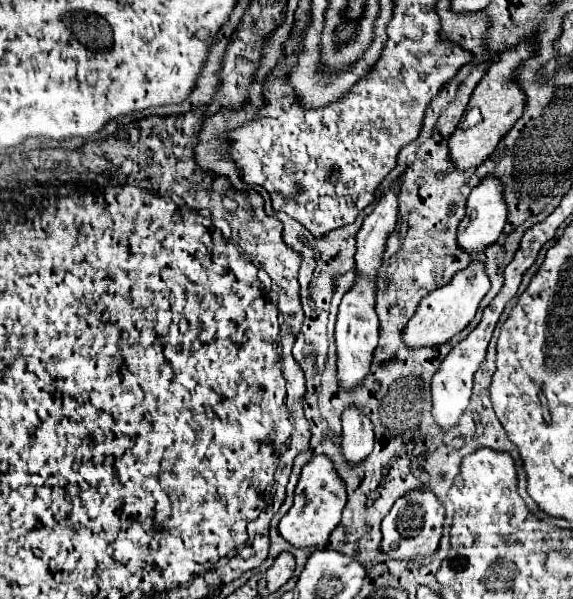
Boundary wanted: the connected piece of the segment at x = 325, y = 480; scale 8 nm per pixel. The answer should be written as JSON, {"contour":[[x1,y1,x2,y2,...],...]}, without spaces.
{"contour":[[316,455,302,469,294,493,294,505,278,525,280,535,294,547,322,547,328,541,330,533,340,523,344,505,346,505,346,487,344,481,338,477,332,459,326,455]]}

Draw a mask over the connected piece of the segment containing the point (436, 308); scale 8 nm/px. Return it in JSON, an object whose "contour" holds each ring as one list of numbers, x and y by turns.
{"contour":[[472,261,466,269,456,273,448,285,432,291,422,299,416,315,410,319,410,323,404,329,404,341,410,347,436,347,446,343,474,319,478,303,488,291,490,291,490,279,486,275,484,263]]}

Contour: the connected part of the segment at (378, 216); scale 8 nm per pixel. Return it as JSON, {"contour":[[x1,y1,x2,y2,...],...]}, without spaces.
{"contour":[[396,179,384,193,380,203,374,207,374,211,364,219,358,235,356,235,356,283,354,287,342,297,340,303,340,311,338,311,338,319,336,319,336,347,338,347,338,379,342,383,344,389,354,389,356,385,360,385,360,381,368,375,370,371,370,363,372,363,372,355,374,349,378,345,378,315,374,311,376,305,376,277,378,277,378,269,382,265,382,255,386,251,386,239,390,237,390,233,396,227,396,217,398,217,398,193,400,193,400,185,402,179]]}

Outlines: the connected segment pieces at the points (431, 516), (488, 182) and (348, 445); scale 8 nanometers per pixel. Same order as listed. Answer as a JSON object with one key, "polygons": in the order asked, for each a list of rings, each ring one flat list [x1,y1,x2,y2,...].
{"polygons":[[[414,489,402,495,382,521,382,551,390,559,406,559,414,555,430,555,438,549,444,525,444,507,428,489]],[[486,175,480,185,476,185,468,197,466,203,466,215,458,227,458,243,462,245,462,249,466,251,482,251,486,245,494,243,500,235,502,229,506,225,506,217,508,217,508,205,504,201,504,185,498,177,494,175]],[[354,405,342,413,342,453,350,463,366,459,374,445,374,425,372,421]]]}

